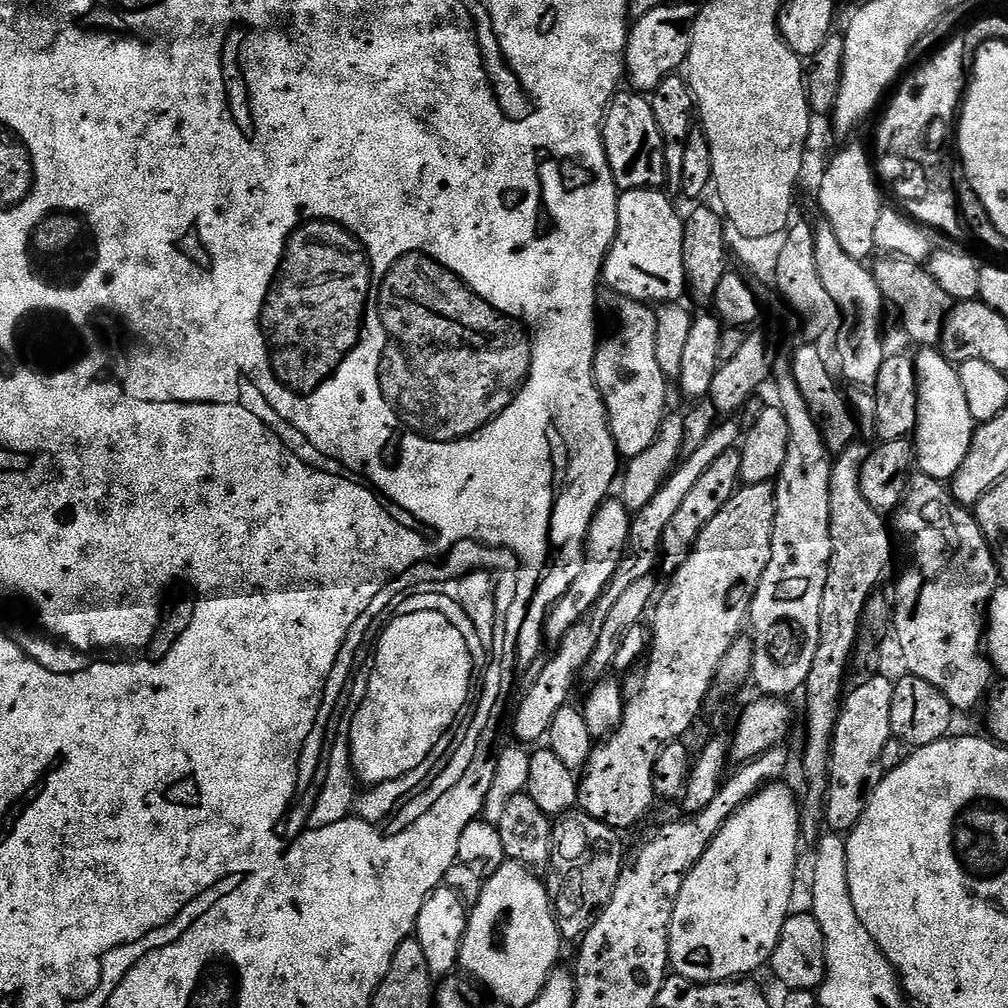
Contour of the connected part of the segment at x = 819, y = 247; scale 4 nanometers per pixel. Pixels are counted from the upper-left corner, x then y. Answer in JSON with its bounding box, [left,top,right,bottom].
[814,218,886,385]

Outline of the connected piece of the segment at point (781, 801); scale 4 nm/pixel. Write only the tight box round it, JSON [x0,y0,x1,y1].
[668,782,802,984]

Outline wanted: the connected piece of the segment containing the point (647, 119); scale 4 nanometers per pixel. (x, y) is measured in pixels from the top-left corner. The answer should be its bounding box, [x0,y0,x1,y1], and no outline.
[604,90,668,192]

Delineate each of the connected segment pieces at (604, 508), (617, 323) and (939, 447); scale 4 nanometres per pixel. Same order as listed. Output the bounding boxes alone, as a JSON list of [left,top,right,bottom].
[[546,498,632,642],[592,295,666,458],[914,346,974,482]]

